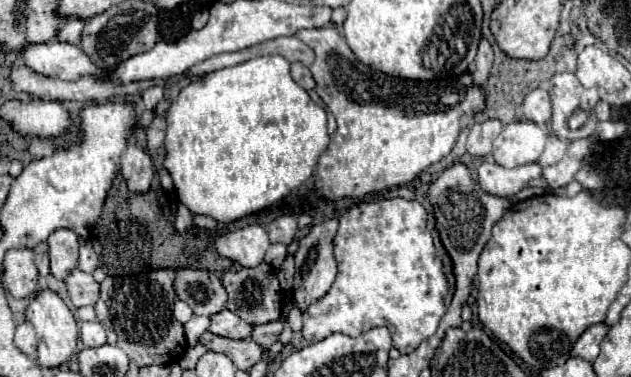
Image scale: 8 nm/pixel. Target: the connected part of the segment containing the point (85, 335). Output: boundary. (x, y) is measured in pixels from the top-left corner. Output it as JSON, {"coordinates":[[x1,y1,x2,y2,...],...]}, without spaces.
{"coordinates":[[98,321,92,323,82,323,80,327,80,339,84,343,84,347,100,347,106,343,106,331]]}

